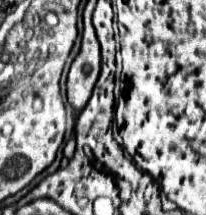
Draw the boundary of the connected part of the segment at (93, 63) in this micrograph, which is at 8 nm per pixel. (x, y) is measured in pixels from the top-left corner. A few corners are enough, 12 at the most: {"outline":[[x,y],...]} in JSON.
{"outline":[[85,22],[67,74],[67,100],[85,108],[101,62],[95,28]]}

